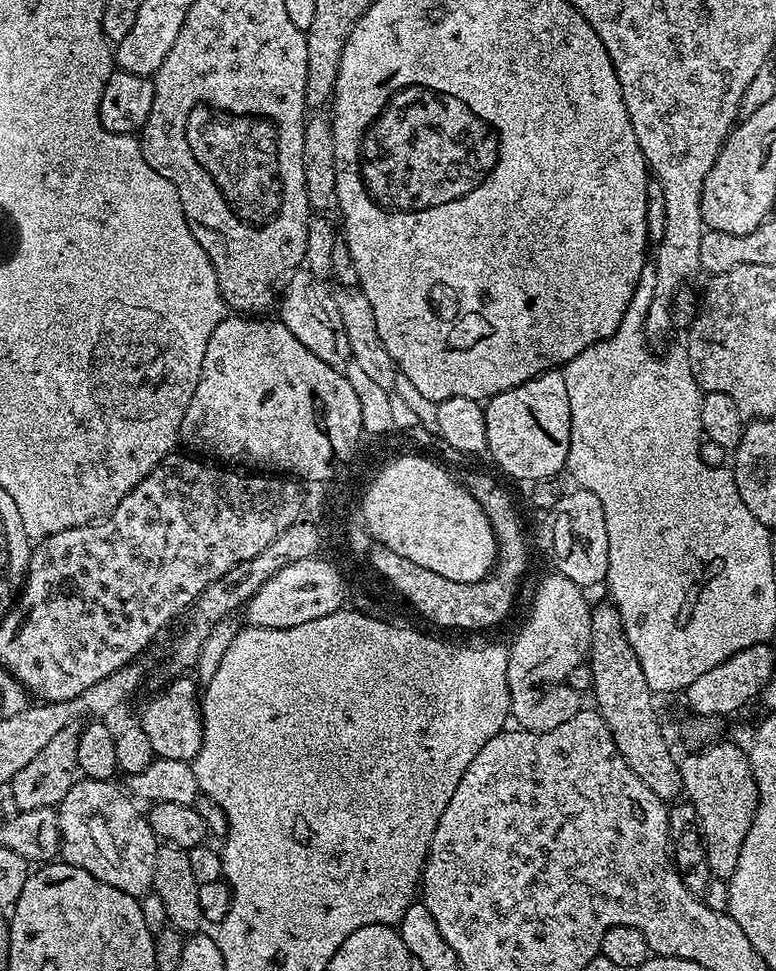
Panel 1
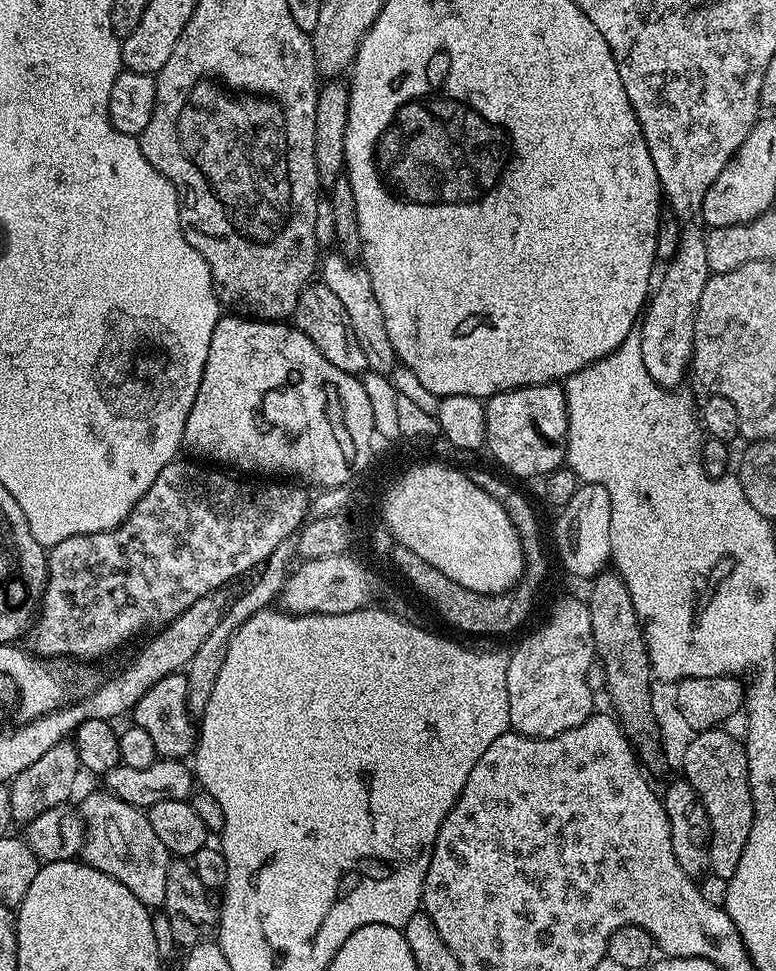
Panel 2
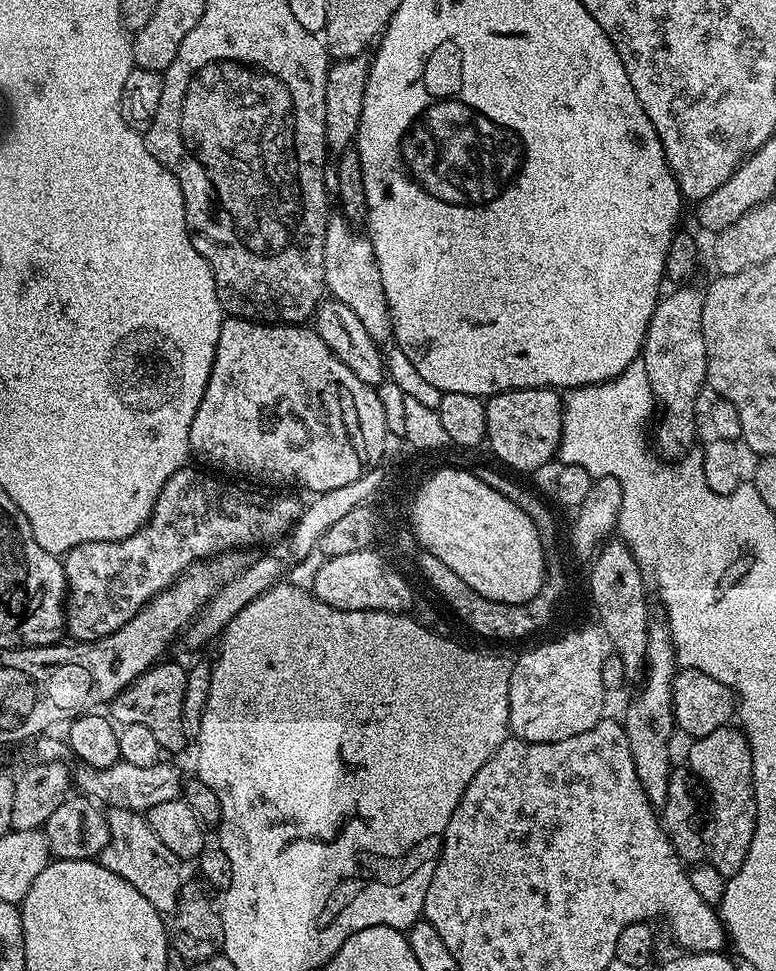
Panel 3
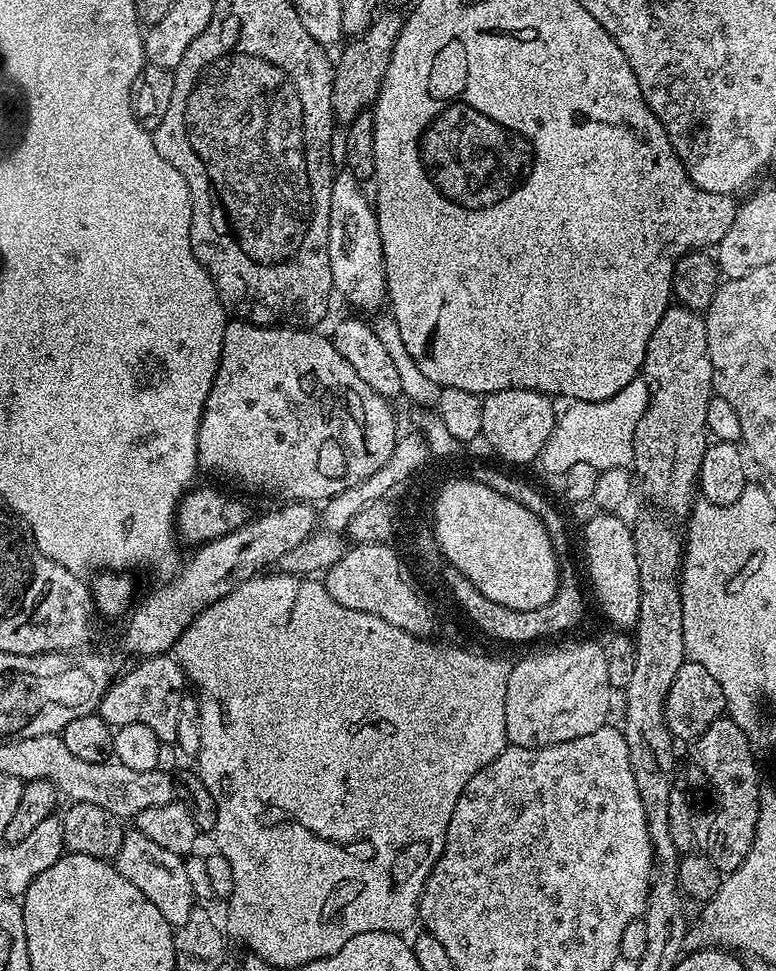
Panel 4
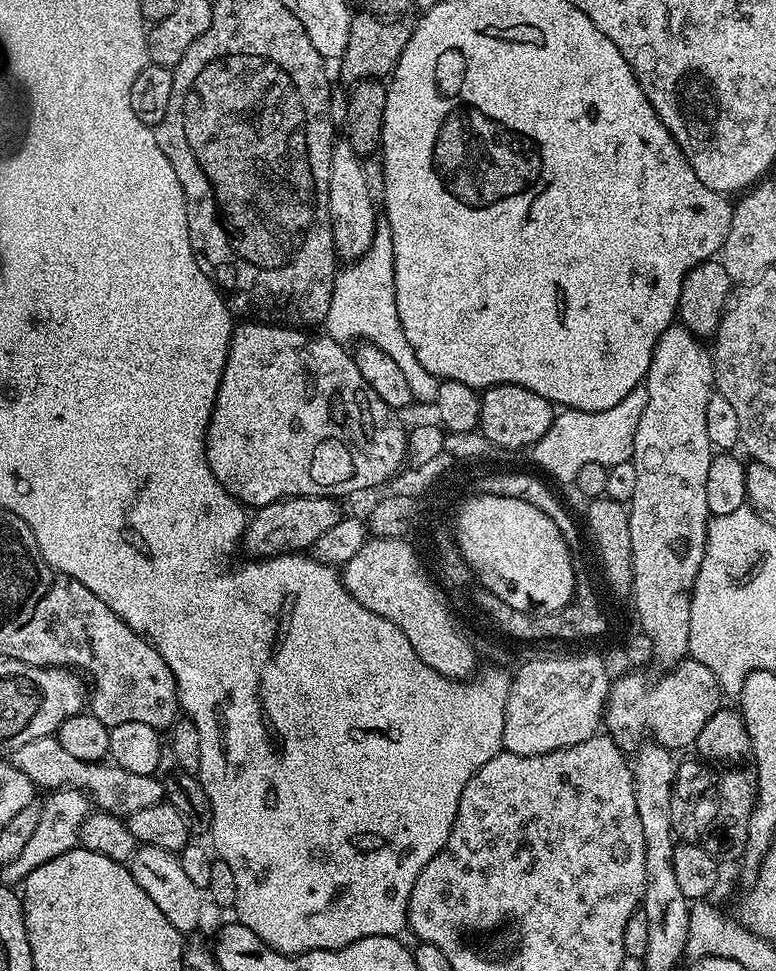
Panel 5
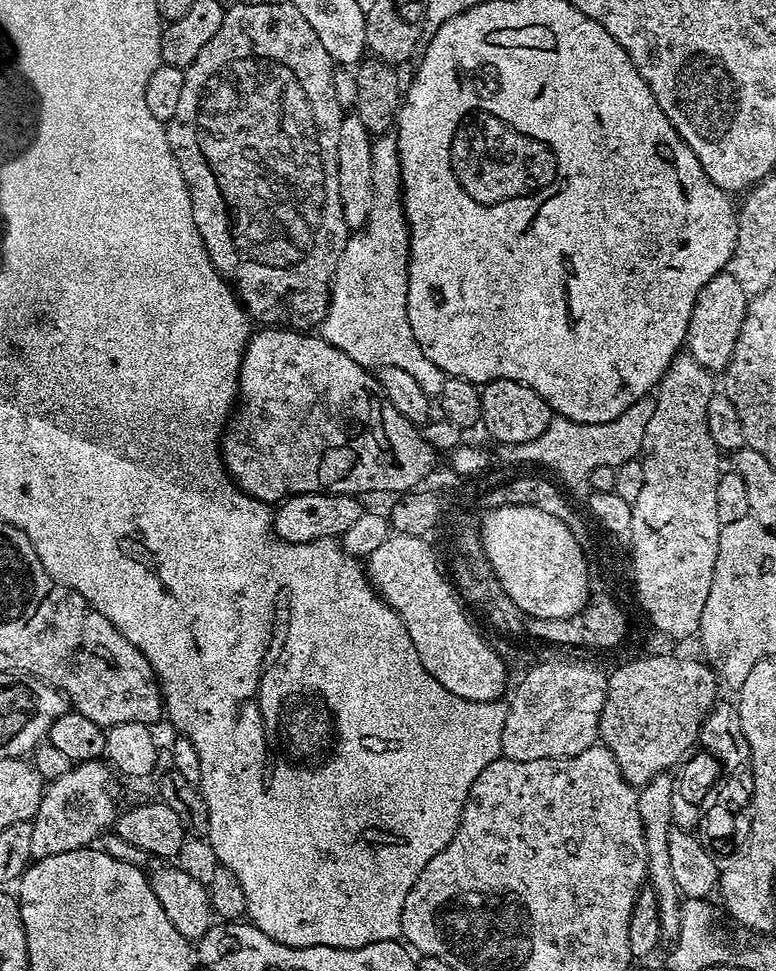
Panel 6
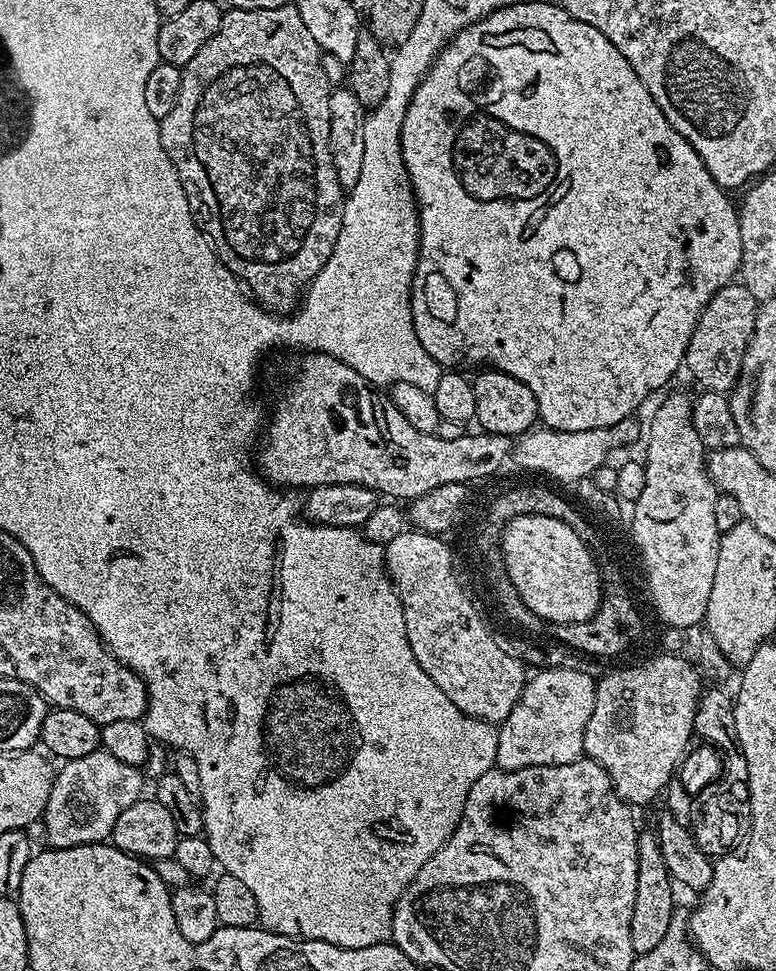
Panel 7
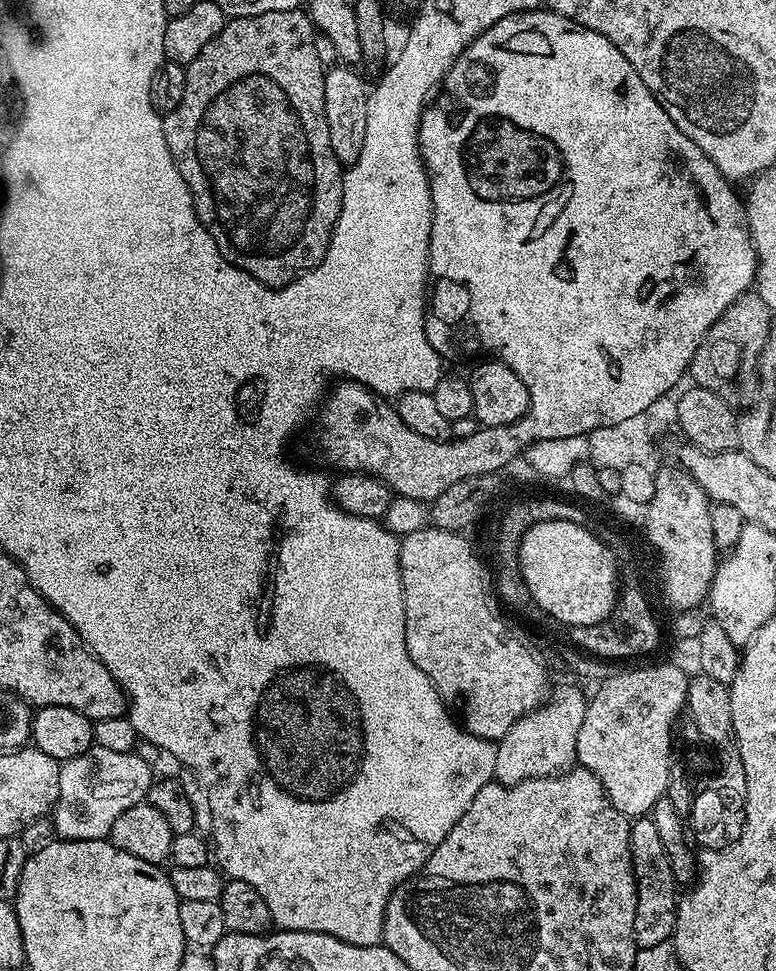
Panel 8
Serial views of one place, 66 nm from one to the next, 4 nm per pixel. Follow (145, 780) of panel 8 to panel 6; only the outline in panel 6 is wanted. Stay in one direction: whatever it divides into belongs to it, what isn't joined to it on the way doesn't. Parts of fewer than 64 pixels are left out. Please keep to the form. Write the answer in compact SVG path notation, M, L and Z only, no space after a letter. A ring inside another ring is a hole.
M103 759L81 760L73 763L57 780L44 789L44 797L32 817L30 850L37 860L50 854L66 854L70 850L87 848L92 840L107 833L118 815L116 800L112 797L114 772Z

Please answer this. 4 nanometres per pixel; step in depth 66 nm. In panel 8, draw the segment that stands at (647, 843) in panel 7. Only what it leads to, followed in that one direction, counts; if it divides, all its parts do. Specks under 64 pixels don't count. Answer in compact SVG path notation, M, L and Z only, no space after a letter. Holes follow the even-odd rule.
M651 815L631 821L630 858L632 873L636 879L636 905L634 906L634 938L636 947L658 946L671 941L676 930L676 910L678 907L678 885L674 870L670 870L670 858L666 858L666 846L658 835L658 826L654 826Z

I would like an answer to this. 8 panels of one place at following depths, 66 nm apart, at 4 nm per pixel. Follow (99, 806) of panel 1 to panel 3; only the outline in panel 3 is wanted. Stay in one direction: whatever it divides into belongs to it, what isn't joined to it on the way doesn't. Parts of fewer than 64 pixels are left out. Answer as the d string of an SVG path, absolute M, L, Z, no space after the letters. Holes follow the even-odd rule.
M108 808L106 812L109 826L109 841L100 852L98 863L106 866L106 870L114 870L118 878L126 878L130 886L134 886L137 897L144 904L154 906L161 914L175 913L176 903L182 877L180 877L180 868L182 861L150 830L147 819L139 812L122 810L121 808Z

